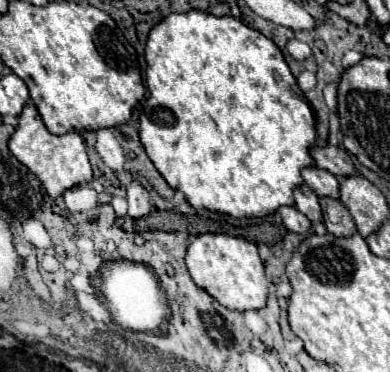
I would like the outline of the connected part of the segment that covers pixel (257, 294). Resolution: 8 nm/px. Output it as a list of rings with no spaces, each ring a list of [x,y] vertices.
[[[201,234],[191,240],[185,264],[193,282],[229,310],[259,310],[267,302],[265,268],[253,242],[227,234]]]

